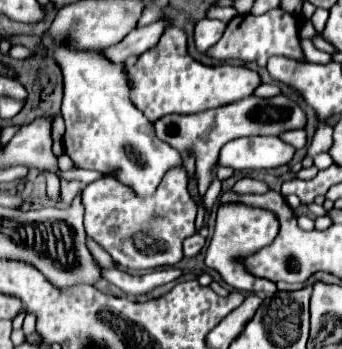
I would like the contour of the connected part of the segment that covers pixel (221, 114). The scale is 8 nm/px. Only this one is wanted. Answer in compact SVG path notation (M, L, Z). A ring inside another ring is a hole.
M284 94L274 96L274 98L248 96L244 100L236 100L232 104L226 104L224 108L204 110L204 112L196 112L196 114L188 114L188 116L182 116L182 114L164 116L154 124L156 136L162 142L166 140L172 148L180 153L190 152L196 156L200 196L206 194L206 190L214 178L218 152L226 142L230 142L234 138L242 138L242 136L280 136L282 132L288 132L294 128L304 128L304 126L306 126L304 110L292 98L288 98Z

